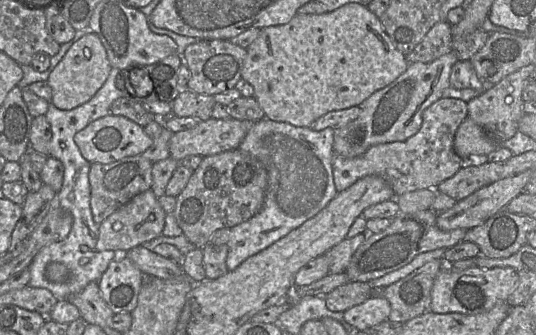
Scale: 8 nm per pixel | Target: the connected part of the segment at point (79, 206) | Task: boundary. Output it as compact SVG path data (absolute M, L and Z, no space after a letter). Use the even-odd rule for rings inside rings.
M112 67L109 76L103 86L86 103L71 109L62 110L49 102L48 111L45 114L51 125L52 139L50 142L50 156L58 159L64 165L63 184L58 194L59 206L69 212L73 217L73 226L69 235L62 241L51 243L42 248L29 265L29 286L48 289L57 301L67 300L80 293L90 282L99 282L111 261L115 258L115 251L96 251L96 245L100 233L98 225L91 211L91 187L89 173L91 163L81 154L75 143L74 137L77 132L84 129L90 123L107 116L111 113L111 104L118 98L131 98L126 90L120 90L116 85L116 78L122 70ZM61 262L70 271L69 279L64 283L54 283L45 276L45 270L49 263Z

